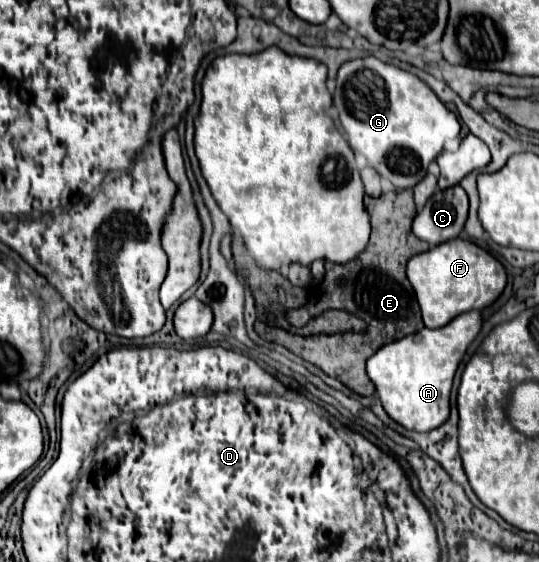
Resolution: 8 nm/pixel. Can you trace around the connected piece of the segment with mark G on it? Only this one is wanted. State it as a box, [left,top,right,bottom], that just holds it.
[333,56,460,188]

